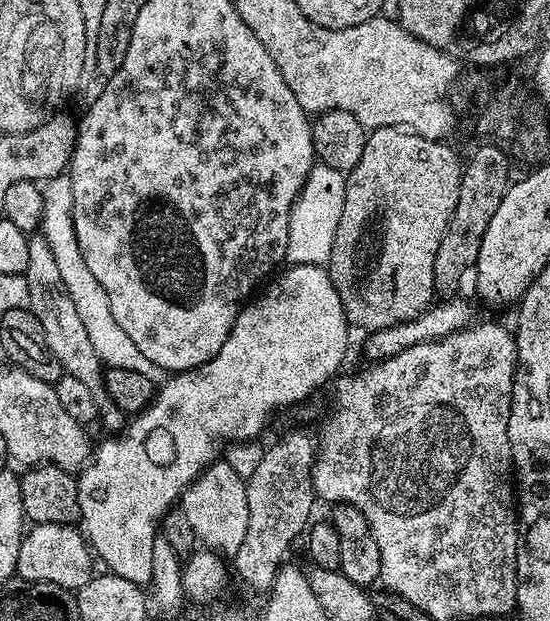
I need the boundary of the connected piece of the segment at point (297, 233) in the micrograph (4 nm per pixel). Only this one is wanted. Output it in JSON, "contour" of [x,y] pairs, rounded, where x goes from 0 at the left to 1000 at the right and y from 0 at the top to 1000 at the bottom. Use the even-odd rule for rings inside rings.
{"contour":[[[575,262],[565,271],[565,279],[551,296],[544,319],[533,327],[533,340],[525,349],[525,391],[522,393],[520,419],[529,427],[593,428],[600,422],[605,385],[613,378],[613,359],[620,359],[620,333],[627,333],[629,300],[631,287],[620,275],[585,262]],[[565,375],[595,377],[582,388],[573,388],[573,382]]]}

